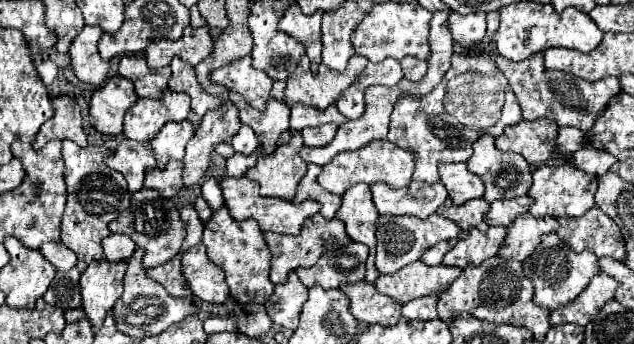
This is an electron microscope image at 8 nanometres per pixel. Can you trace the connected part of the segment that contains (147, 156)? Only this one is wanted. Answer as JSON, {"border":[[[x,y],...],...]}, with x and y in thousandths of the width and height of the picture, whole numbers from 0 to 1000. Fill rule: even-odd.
{"border":[[[194,407],[185,430],[185,442],[169,459],[166,471],[172,488],[181,488],[191,500],[203,535],[203,558],[219,558],[226,547],[229,500],[244,488],[244,448],[235,413],[213,413],[213,407]]]}

